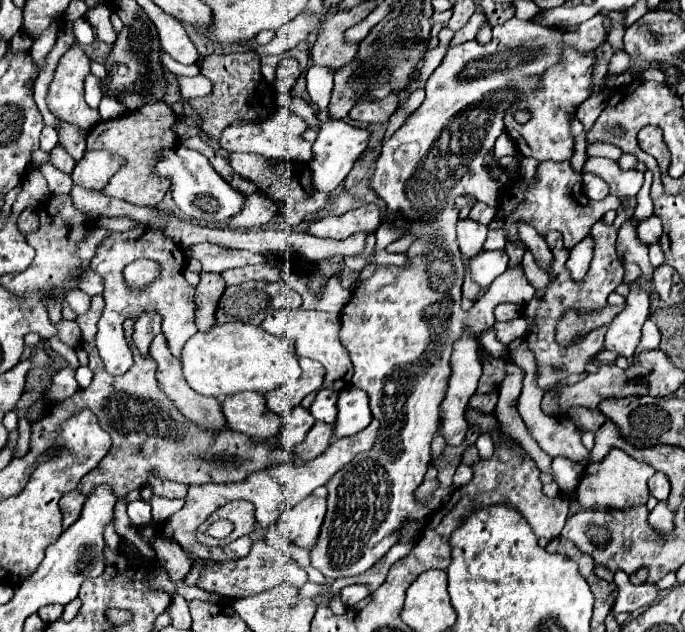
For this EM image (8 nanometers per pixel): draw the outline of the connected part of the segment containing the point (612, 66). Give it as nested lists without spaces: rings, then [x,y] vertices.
[[[621,50],[615,53],[615,55],[613,55],[611,58],[608,66],[607,76],[609,74],[620,75],[621,73],[625,72],[630,65],[631,63],[629,55],[624,50]]]

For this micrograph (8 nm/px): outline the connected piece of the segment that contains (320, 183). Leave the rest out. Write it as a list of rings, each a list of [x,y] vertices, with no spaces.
[[[291,98],[291,110],[301,116],[307,126],[317,128],[317,140],[313,142],[313,152],[315,152],[315,160],[309,164],[311,166],[311,174],[313,174],[313,184],[317,190],[323,192],[333,192],[349,174],[349,170],[353,168],[353,162],[365,152],[367,144],[369,144],[369,136],[371,132],[367,128],[359,128],[359,126],[351,126],[339,120],[331,120],[331,122],[321,122],[315,114],[315,110],[311,108],[311,104],[303,98]]]

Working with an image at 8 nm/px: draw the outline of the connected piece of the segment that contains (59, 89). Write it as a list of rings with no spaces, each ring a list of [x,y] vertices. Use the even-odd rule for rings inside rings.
[[[71,46],[59,60],[57,64],[57,70],[55,70],[55,76],[53,76],[53,82],[49,86],[49,94],[47,94],[47,106],[49,110],[53,112],[55,118],[59,120],[65,120],[65,122],[71,122],[83,130],[89,130],[93,128],[93,124],[97,124],[101,118],[99,118],[99,112],[97,110],[91,110],[85,100],[83,100],[83,84],[85,84],[85,78],[91,74],[91,64],[89,64],[89,56],[87,52],[81,48],[81,46]]]

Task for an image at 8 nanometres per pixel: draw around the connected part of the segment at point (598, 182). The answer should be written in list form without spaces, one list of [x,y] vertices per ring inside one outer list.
[[[583,174],[583,190],[591,200],[603,200],[609,194],[607,182],[593,174]]]

